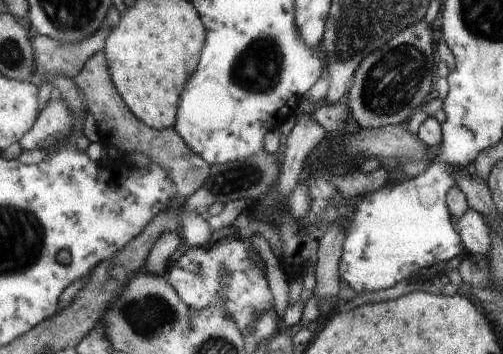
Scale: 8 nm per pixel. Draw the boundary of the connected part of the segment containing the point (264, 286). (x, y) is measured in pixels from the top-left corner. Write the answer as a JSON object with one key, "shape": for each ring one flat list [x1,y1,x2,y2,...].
{"shape":[[239,236,225,245,212,241,202,247,190,247,165,274,175,291,193,309,206,309,207,305,215,305,221,297,225,313,233,317,244,337,253,335,261,313,275,309,275,297,265,275,265,263]]}

